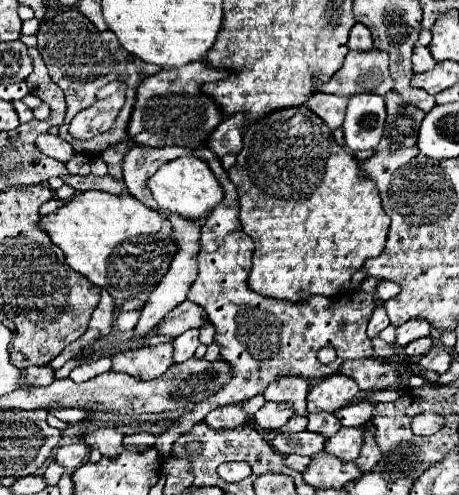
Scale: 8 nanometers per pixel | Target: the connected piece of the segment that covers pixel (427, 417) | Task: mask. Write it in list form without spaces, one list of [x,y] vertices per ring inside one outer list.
[[[421,413],[412,420],[411,429],[416,435],[429,436],[435,434],[441,425],[443,419],[437,413]]]

